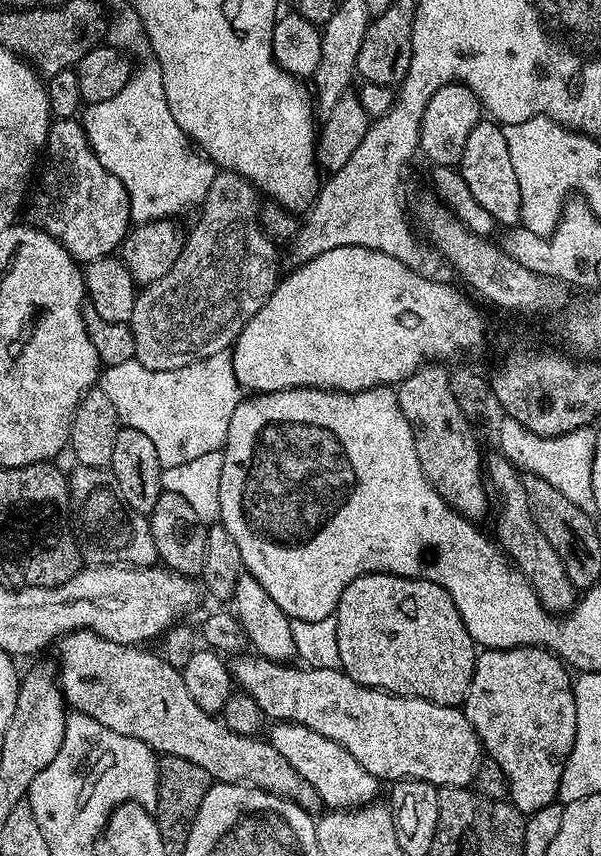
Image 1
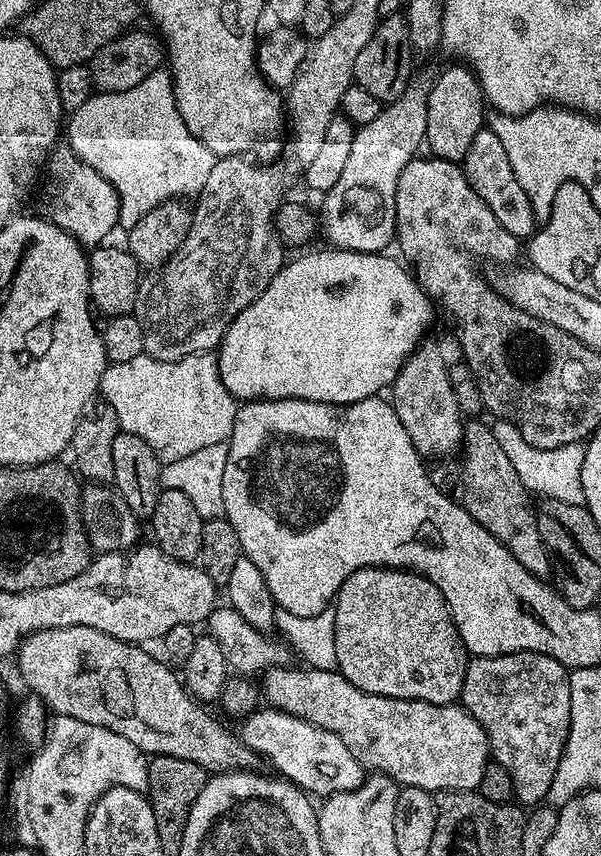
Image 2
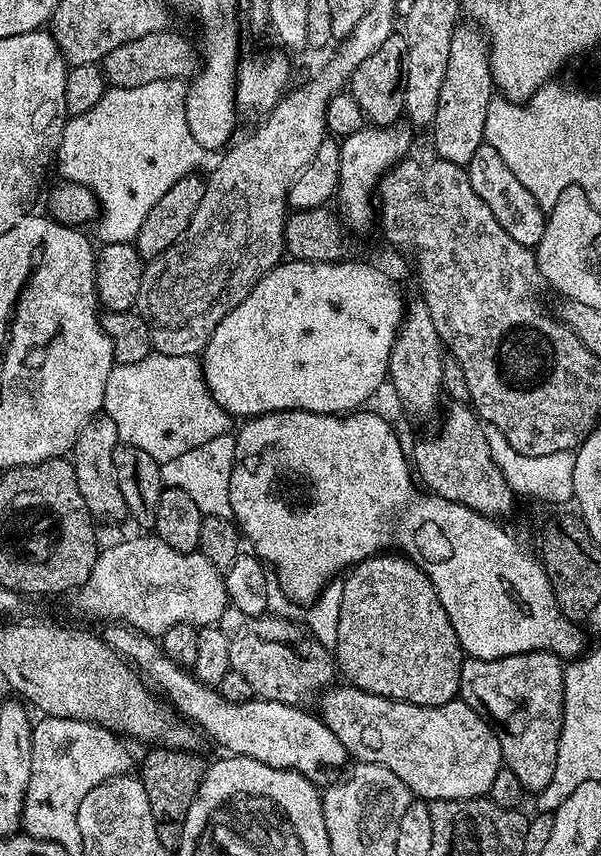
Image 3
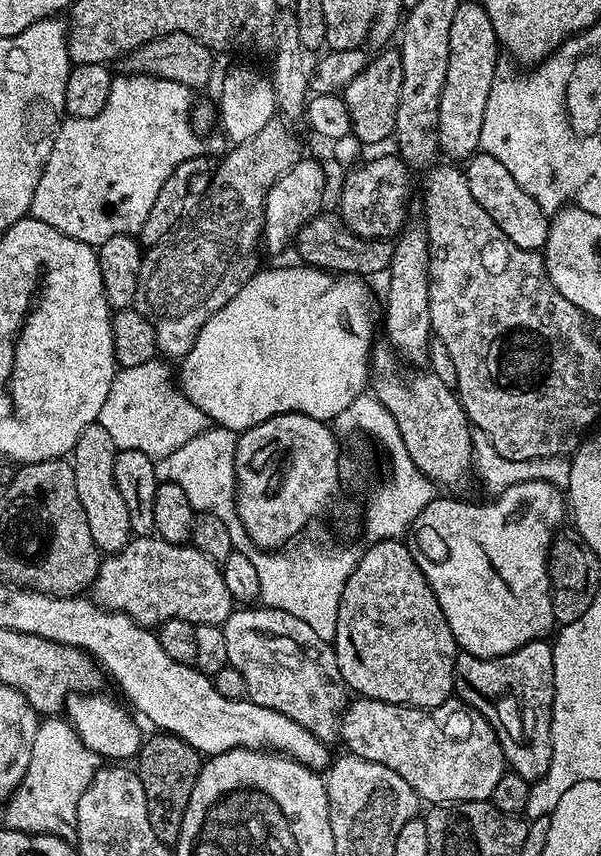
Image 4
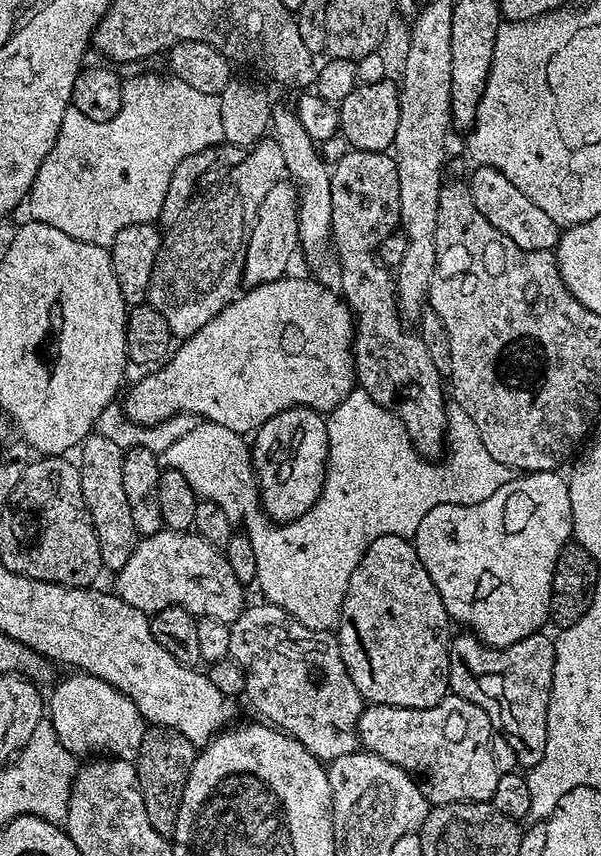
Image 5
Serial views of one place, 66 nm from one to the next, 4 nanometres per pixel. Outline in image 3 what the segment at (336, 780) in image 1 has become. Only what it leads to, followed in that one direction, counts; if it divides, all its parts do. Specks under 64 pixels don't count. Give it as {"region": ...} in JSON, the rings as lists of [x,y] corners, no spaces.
{"region":[[[119,622],[109,623],[105,628],[108,629],[102,632],[103,639],[112,645],[112,649],[119,656],[124,657],[144,677],[145,681],[167,703],[171,704],[185,720],[195,724],[207,739],[209,736],[214,743],[221,744],[225,748],[223,750],[225,753],[234,756],[249,756],[260,762],[266,762],[275,768],[292,768],[298,774],[302,774],[307,778],[311,784],[317,786],[327,786],[333,783],[341,775],[345,765],[349,763],[348,751],[344,749],[342,742],[338,742],[335,734],[325,726],[323,719],[319,715],[311,716],[308,710],[303,707],[282,704],[277,700],[253,698],[246,702],[228,702],[226,698],[220,696],[215,687],[202,683],[187,667],[173,662],[153,637]]]}

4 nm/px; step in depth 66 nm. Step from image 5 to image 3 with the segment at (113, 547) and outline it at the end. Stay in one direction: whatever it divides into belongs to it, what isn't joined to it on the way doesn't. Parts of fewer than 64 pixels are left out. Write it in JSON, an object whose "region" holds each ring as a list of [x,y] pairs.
{"region":[[[97,414],[89,420],[86,426],[82,426],[70,453],[74,474],[78,478],[78,490],[82,490],[82,498],[86,498],[86,506],[91,510],[97,521],[120,520],[128,516],[126,498],[122,498],[122,490],[118,490],[118,474],[114,470],[114,450],[120,443],[118,430],[115,429],[114,422],[105,414]]]}

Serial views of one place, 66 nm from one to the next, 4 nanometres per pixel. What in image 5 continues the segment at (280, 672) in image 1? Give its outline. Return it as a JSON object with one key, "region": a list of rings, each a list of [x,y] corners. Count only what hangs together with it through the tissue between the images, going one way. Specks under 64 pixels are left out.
{"region":[[[449,694],[429,708],[368,704],[364,713],[360,715],[358,734],[361,745],[367,751],[386,758],[386,762],[394,762],[394,766],[419,778],[419,786],[429,805],[488,802],[494,794],[494,786],[498,786],[502,768],[501,765],[496,765],[496,752],[492,749],[492,736],[494,737],[492,719],[477,704],[464,700],[461,696]]]}

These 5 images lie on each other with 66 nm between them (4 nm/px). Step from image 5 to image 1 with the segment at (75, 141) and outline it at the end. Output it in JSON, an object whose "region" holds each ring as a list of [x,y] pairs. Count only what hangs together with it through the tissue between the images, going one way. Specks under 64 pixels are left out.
{"region":[[[148,58],[141,68],[139,65],[130,82],[114,98],[87,105],[82,112],[82,123],[98,162],[126,186],[136,224],[166,220],[191,204],[203,205],[218,169],[194,147],[182,126],[174,122],[174,114],[166,106],[162,66],[155,58]]]}

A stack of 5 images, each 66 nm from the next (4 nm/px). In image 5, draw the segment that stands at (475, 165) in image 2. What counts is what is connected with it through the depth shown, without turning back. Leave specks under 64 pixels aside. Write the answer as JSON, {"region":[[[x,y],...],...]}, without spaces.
{"region":[[[476,166],[472,172],[472,180],[467,181],[472,191],[474,206],[502,234],[509,236],[522,250],[542,250],[547,252],[555,249],[562,233],[561,225],[554,222],[550,214],[542,206],[534,206],[528,194],[512,181],[511,176],[502,174],[496,168]]]}

